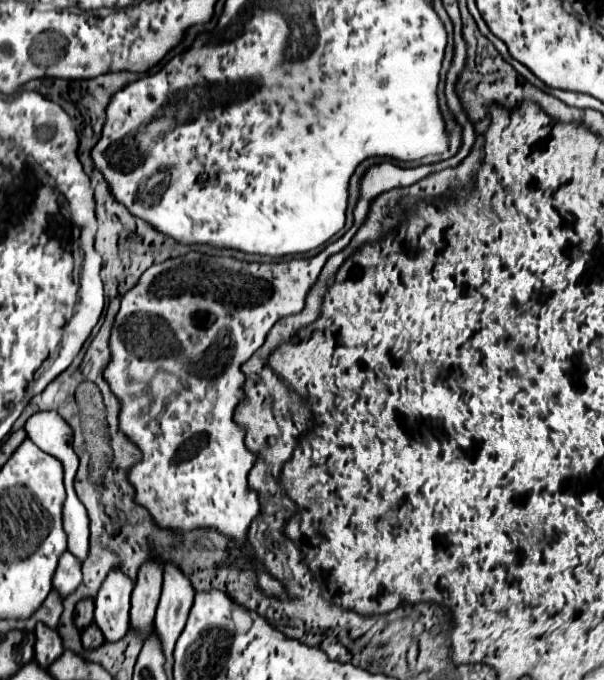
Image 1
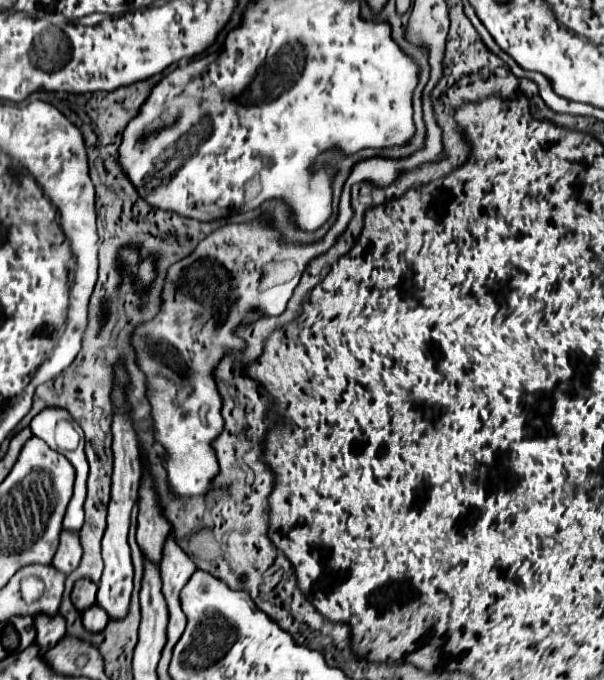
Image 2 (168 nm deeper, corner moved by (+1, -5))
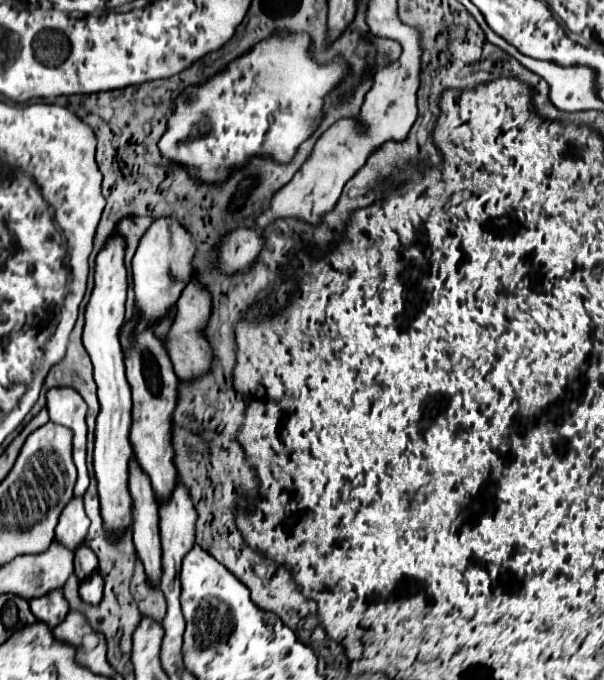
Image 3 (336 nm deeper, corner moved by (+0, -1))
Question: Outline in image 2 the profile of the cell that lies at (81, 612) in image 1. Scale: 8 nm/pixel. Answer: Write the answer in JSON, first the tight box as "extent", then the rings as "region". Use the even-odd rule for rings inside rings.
{"extent":[72,579,96,611],"region":[[[80,579],[80,583],[74,583],[72,603],[78,611],[92,607],[96,603],[96,583],[92,583],[90,579]]]}

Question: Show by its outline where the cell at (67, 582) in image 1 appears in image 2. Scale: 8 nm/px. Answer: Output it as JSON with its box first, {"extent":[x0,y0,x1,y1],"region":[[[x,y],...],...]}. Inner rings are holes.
{"extent":[52,531,82,573],"region":[[[62,531],[58,551],[52,559],[52,565],[62,573],[72,573],[80,565],[80,559],[82,559],[82,547],[80,547],[78,533]]]}

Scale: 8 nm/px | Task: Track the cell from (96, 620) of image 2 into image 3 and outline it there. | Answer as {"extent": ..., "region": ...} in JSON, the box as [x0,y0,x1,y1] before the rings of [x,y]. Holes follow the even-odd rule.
{"extent":[79,575,103,605],"region":[[[93,575],[93,579],[89,579],[89,583],[81,583],[79,585],[79,597],[89,603],[89,605],[99,605],[101,597],[103,597],[103,579],[101,575]]]}

